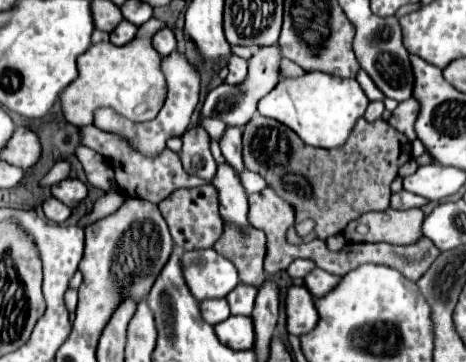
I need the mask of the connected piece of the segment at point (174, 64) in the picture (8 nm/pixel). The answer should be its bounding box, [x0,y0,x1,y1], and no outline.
[94,51,200,157]

